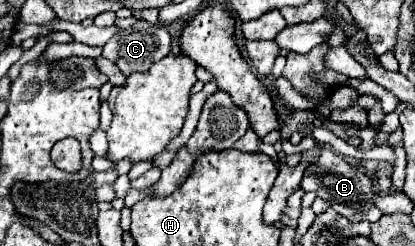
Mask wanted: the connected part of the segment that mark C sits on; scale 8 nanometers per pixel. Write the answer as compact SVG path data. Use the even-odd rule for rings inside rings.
M136 21L102 47L102 57L110 59L124 75L130 75L148 71L152 63L166 57L170 53L170 43L172 39L164 25Z

